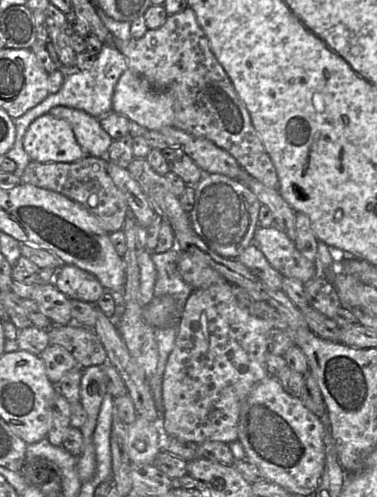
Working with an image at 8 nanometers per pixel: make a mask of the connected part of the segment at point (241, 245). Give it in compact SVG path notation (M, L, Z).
M206 174L194 186L195 202L189 213L191 226L207 246L225 258L237 258L254 242L261 203L241 181L223 174Z

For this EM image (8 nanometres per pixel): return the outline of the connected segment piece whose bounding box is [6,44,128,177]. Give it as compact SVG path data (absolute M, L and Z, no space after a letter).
M103 44L100 53L97 55L96 63L92 69L89 71L78 71L76 69L66 71L64 83L57 93L49 94L41 103L14 120L16 128L15 142L6 154L6 157L10 158L17 165L16 170L13 173L17 177L21 177L26 166L32 161L24 150L23 138L28 127L35 119L49 113L49 111L56 106L65 106L83 110L93 117L101 118L113 111L112 98L114 89L120 76L127 69L127 60L119 49L114 45Z

